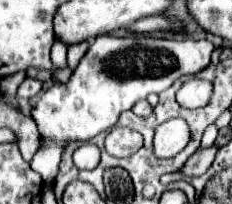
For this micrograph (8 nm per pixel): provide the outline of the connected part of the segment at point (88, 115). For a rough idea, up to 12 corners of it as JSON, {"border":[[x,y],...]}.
{"border":[[98,36],[32,108],[30,166],[210,64],[210,40]]}

